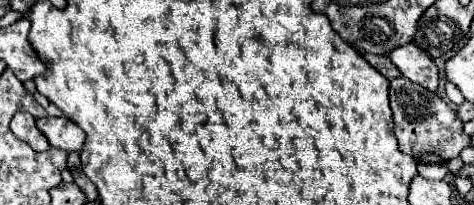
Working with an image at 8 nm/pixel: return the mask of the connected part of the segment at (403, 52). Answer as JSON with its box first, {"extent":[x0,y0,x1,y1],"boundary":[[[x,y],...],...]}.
{"extent":[389,42,439,90],"boundary":[[[413,42],[399,46],[389,54],[389,58],[401,70],[401,74],[411,82],[417,82],[429,90],[437,90],[439,70],[431,60],[431,56],[423,52],[419,46],[415,46]]]}

